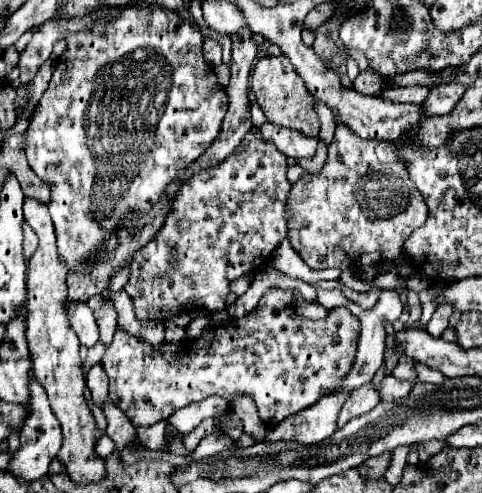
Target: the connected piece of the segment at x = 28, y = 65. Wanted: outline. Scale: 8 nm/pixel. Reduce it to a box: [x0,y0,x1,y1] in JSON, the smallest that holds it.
[17,16,91,86]

